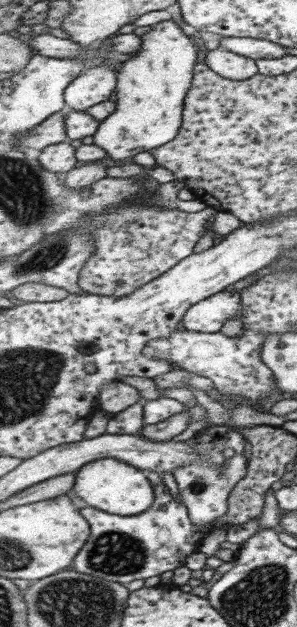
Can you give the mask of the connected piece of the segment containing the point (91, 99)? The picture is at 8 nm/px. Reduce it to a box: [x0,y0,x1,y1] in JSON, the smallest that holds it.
[66,68,118,112]

